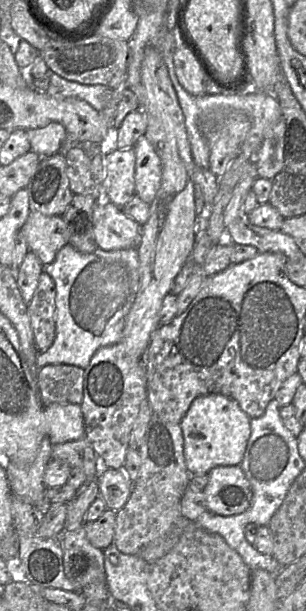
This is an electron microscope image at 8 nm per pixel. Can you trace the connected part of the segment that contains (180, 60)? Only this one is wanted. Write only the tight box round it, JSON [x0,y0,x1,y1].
[173,31,205,96]

